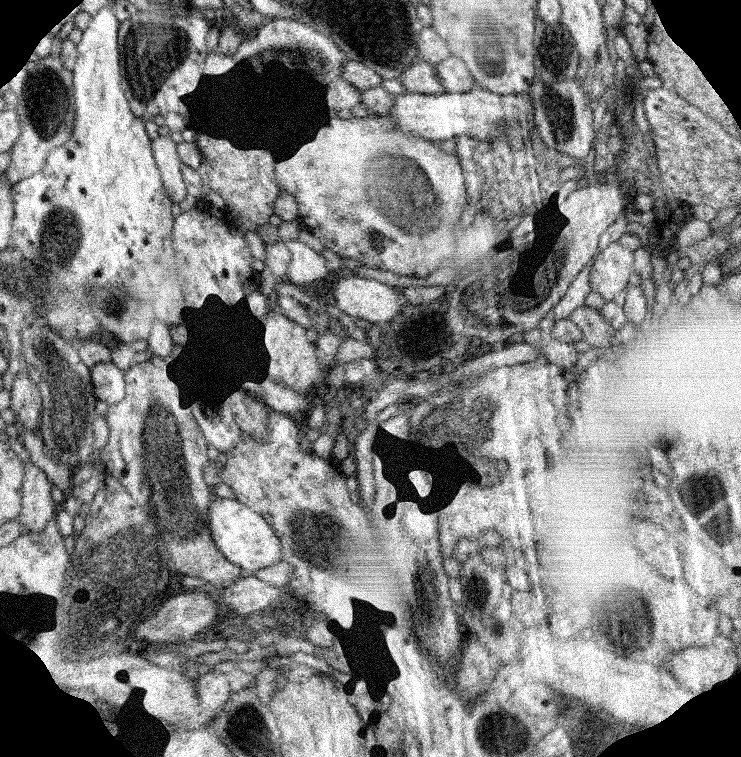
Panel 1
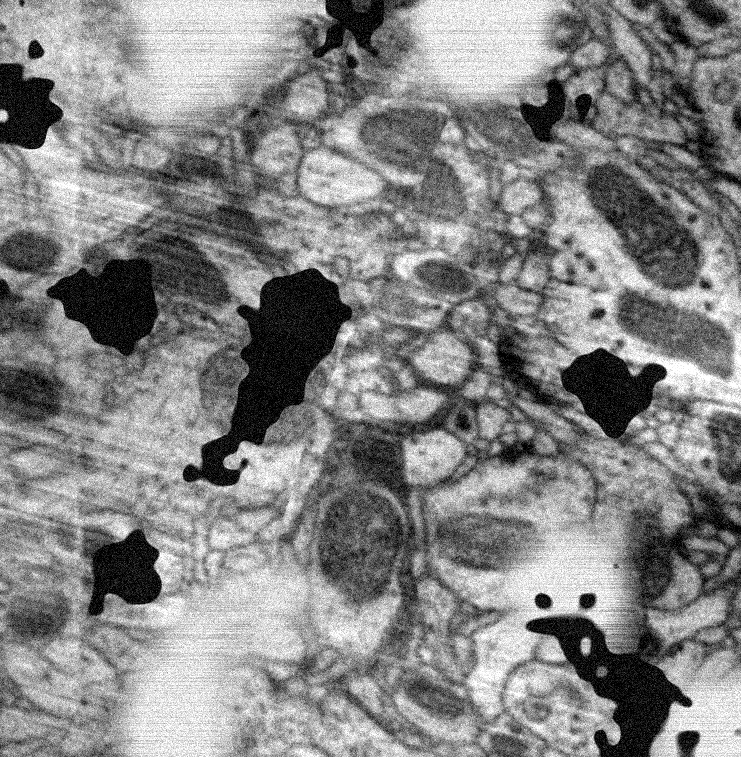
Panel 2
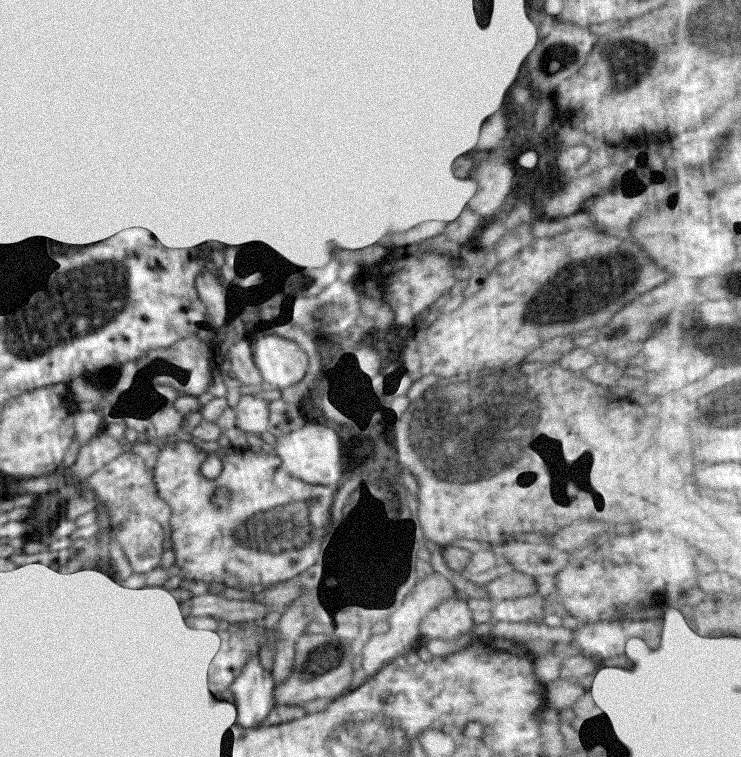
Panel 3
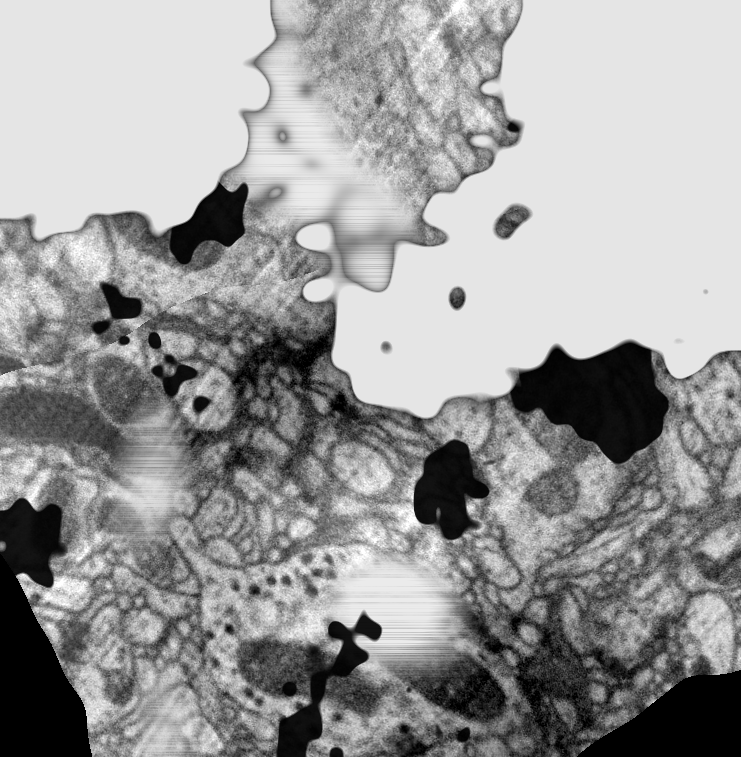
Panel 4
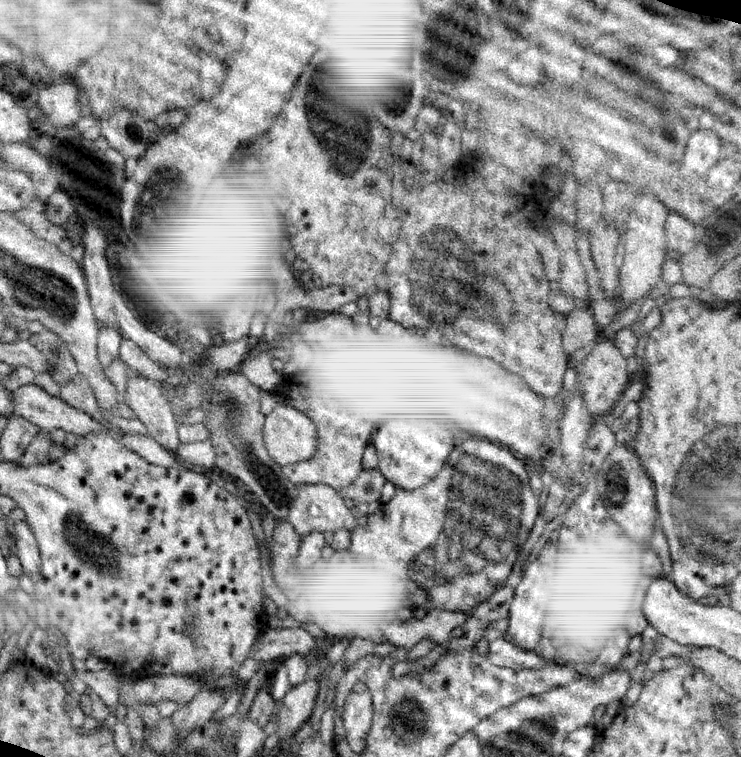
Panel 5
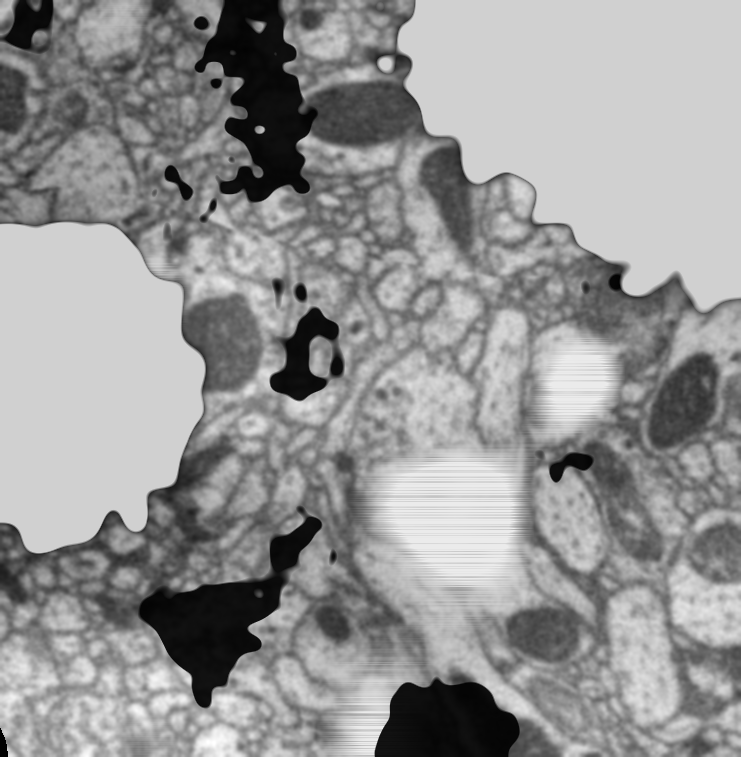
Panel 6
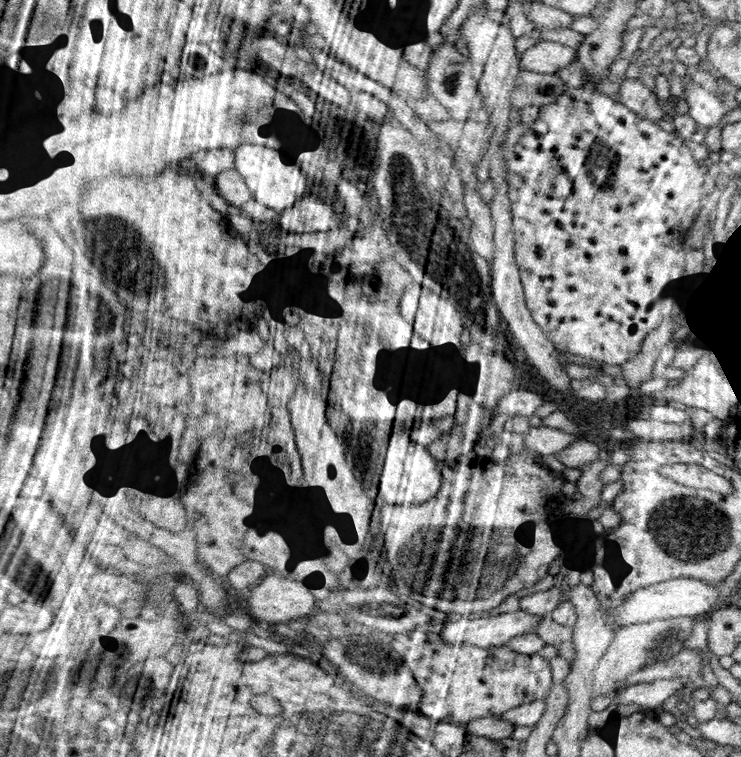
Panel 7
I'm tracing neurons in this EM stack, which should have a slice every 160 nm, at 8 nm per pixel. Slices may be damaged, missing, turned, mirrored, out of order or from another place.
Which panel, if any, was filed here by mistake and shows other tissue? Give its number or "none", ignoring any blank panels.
6

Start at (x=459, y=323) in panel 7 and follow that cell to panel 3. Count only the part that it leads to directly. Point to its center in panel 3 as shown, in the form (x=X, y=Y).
(x=282, y=362)

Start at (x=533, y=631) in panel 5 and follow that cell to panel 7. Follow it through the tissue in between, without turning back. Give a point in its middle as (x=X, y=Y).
(x=486, y=633)

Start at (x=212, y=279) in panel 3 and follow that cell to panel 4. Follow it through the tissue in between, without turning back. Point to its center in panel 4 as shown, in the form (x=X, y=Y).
(x=370, y=529)

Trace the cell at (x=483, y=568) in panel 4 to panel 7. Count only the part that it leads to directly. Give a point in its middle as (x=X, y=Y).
(x=540, y=440)

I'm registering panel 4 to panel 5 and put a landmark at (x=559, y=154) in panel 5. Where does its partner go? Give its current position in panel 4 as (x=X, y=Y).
(x=356, y=80)

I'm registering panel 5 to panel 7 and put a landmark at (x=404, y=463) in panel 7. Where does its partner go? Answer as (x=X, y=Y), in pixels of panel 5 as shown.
(x=410, y=440)

